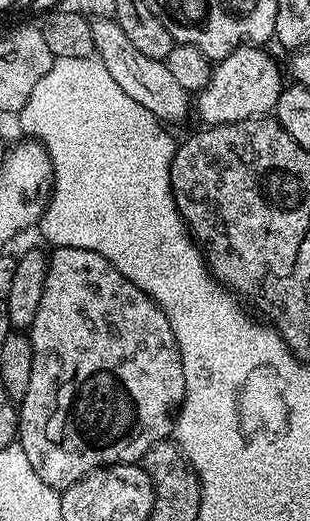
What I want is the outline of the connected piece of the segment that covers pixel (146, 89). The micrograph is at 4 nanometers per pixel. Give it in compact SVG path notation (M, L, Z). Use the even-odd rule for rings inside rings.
M99 18L91 23L91 38L93 39L93 50L98 60L107 66L111 78L126 92L130 98L135 98L143 110L147 110L156 120L173 126L176 120L181 120L191 112L191 96L179 86L179 82L171 75L171 70L163 60L147 58L138 48L131 46L127 34L123 34L123 26L117 24L113 18Z

